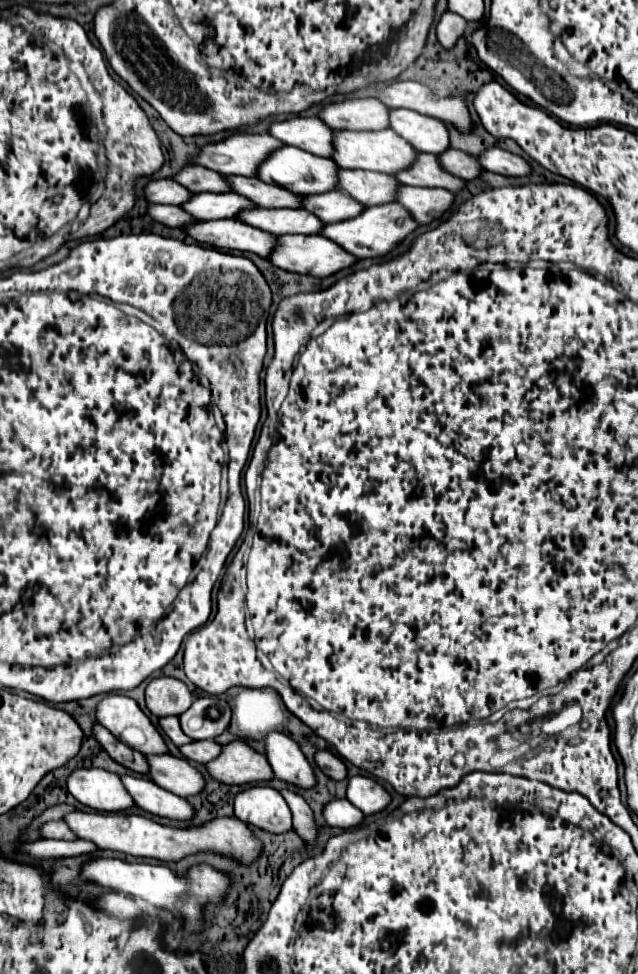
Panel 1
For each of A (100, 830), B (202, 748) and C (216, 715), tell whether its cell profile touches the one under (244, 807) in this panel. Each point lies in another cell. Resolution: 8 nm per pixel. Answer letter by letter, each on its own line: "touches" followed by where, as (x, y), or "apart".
A: touches (240, 819)
B: apart
C: apart

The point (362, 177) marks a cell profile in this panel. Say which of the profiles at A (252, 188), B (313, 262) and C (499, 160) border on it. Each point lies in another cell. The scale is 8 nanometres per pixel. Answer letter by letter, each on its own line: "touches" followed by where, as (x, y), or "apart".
A: apart
B: apart
C: apart

